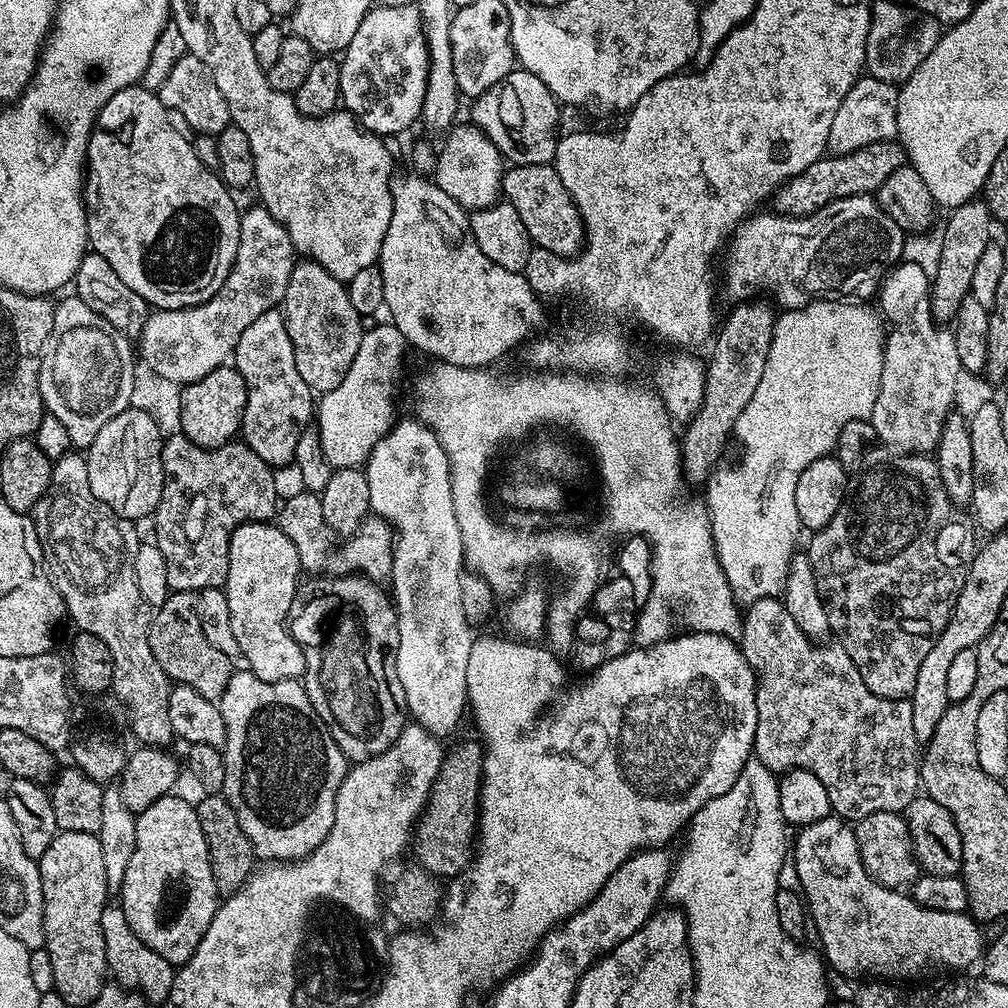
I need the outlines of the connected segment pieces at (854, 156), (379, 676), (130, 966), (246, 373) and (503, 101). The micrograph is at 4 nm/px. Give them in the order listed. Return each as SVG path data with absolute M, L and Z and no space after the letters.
M896 140L867 144L841 156L825 155L818 162L806 166L802 174L790 178L772 193L771 211L781 216L808 216L829 204L831 200L875 194L882 186L882 182L886 182L886 178L890 178L894 170L905 167L905 164L904 149Z
M332 574L329 576L332 576L329 580L320 580L324 578L313 579L316 581L309 586L308 593L305 596L303 593L302 599L291 617L290 627L292 629L292 637L302 646L302 654L306 658L302 683L306 694L310 698L310 702L314 706L314 710L318 714L318 718L324 723L324 727L328 729L328 732L334 738L334 742L344 752L344 755L348 757L349 761L359 762L382 754L395 742L398 734L402 734L402 730L406 727L406 712L398 699L398 692L394 687L393 680L393 677L396 675L396 655L398 654L398 642L400 641L398 618L396 617L396 609L389 593L385 589L383 592L380 589L383 587L377 581L370 580L367 576L359 574Z
M109 903L102 910L102 942L106 942L106 962L111 979L125 990L139 992L149 1005L163 1005L176 977L174 966L166 962L162 954L154 954L154 950L150 950L134 930L130 930L130 922L126 922L126 914L119 903Z
M279 307L266 310L266 314L254 318L254 322L242 330L242 338L238 338L234 353L234 366L246 382L246 410L242 414L239 430L243 443L248 444L250 450L254 450L254 454L258 454L258 458L262 458L262 462L274 470L293 463L298 438L314 418L314 393L306 386L306 382L302 382L302 374L298 374L298 366L294 362L294 346L286 330L284 313Z
M514 70L510 74L506 74L506 78L502 78L502 82L494 82L494 86L490 86L490 90L475 97L471 104L471 123L480 128L482 134L486 134L486 138L490 138L490 142L494 142L494 146L509 165L534 166L535 164L552 164L555 161L556 141L558 139L556 127L560 124L562 108L556 96L546 86L546 82L542 82L542 78L538 78L538 74Z

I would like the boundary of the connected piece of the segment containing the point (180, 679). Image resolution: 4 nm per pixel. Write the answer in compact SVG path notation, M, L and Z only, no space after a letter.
M172 592L151 613L148 625L148 641L150 650L154 650L154 658L158 658L158 666L168 675L169 681L190 686L190 690L198 690L202 698L219 701L220 695L226 690L234 671L233 661L218 650L206 638L202 630L201 613L198 611L201 597L195 592Z

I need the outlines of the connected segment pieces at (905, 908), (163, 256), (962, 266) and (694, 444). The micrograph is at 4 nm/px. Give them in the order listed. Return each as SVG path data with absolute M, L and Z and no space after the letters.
M829 814L826 818L822 818L816 824L806 824L799 829L800 832L795 833L794 839L790 844L790 855L794 860L795 869L798 872L798 882L801 883L800 892L802 899L808 909L811 927L814 929L814 936L820 939L818 945L819 951L822 953L823 959L826 961L827 967L833 973L841 972L844 976L864 976L860 978L879 978L884 982L924 982L927 976L940 976L943 972L952 972L948 974L960 974L963 968L968 968L972 963L979 961L986 951L986 939L980 933L981 925L968 912L955 912L954 914L946 914L942 910L930 910L926 906L922 906L917 900L913 900L911 895L905 894L903 891L895 888L887 888L879 884L866 870L866 866L860 857L858 850L858 838L856 837L855 827L849 821L840 819L835 814Z
M141 86L118 90L102 106L92 127L82 189L91 251L106 258L114 274L156 310L193 308L214 298L234 266L240 241L241 209L236 208L235 195L200 161L193 141L187 140L171 119L155 91Z
M982 198L968 200L962 206L951 209L947 216L944 232L939 233L938 266L930 276L930 310L941 326L955 321L958 306L962 306L962 302L972 291L974 266L978 266L978 258L982 258L982 250L986 250L986 246L994 240L994 221Z
M749 298L733 303L732 313L725 318L724 325L722 320L711 341L712 357L707 357L706 360L706 386L700 408L687 421L685 428L688 429L684 436L682 432L679 437L680 466L687 483L689 480L692 484L700 484L713 475L712 467L719 462L720 454L728 442L727 438L733 435L738 418L742 410L746 410L746 402L750 402L750 398L754 396L754 390L758 388L758 381L762 378L762 370L766 368L777 313L767 299L760 299L764 298Z

